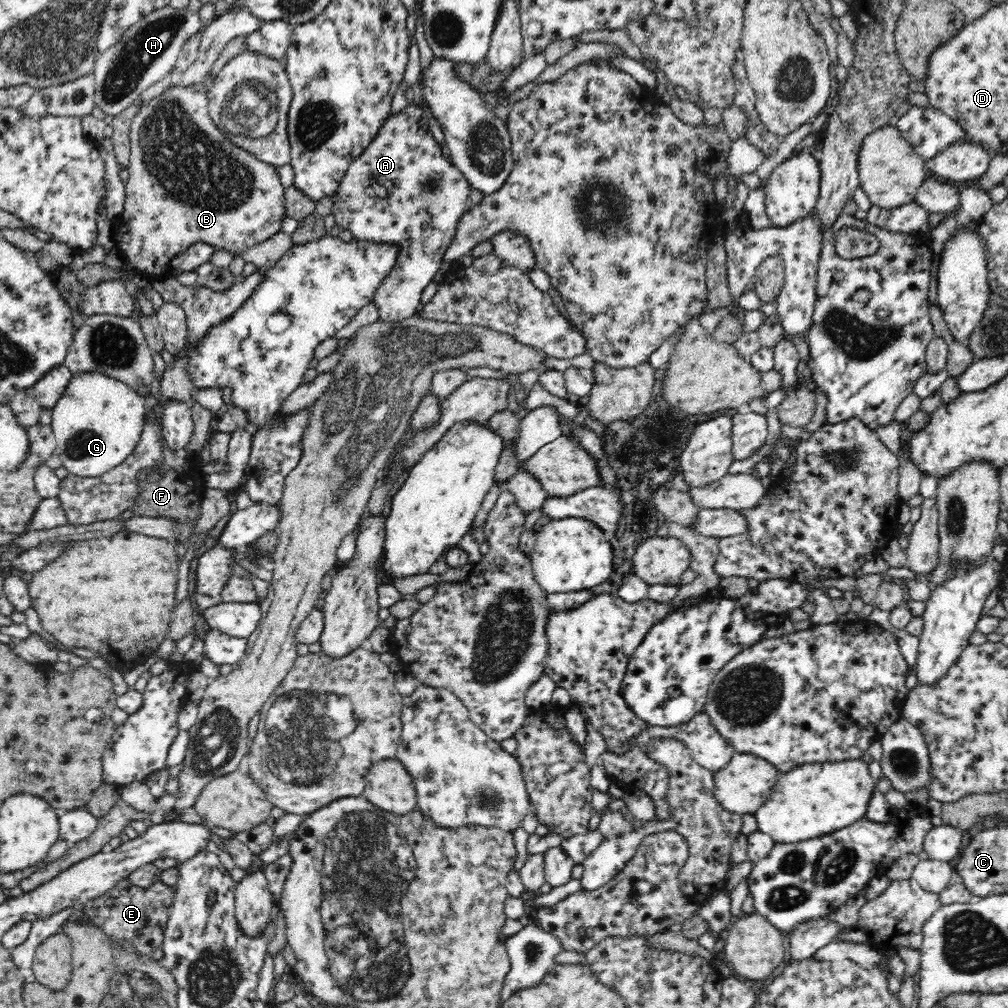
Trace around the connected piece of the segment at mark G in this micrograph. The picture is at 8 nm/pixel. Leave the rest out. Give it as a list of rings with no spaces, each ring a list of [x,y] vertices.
[[[96,372],[75,374],[52,409],[56,450],[68,474],[96,478],[122,464],[142,438],[145,396],[126,383]]]

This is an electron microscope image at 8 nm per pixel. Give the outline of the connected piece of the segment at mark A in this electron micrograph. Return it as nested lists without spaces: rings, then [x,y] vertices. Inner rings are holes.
[[[412,103],[396,116],[389,116],[368,148],[350,163],[345,178],[337,188],[337,195],[332,196],[332,213],[336,224],[340,229],[349,230],[355,240],[399,246],[395,267],[376,288],[372,298],[379,314],[378,322],[396,324],[416,315],[422,290],[433,282],[432,278],[442,264],[444,250],[456,232],[456,224],[467,211],[470,190],[464,175],[442,155],[440,146],[430,132],[428,120],[417,103]]]

